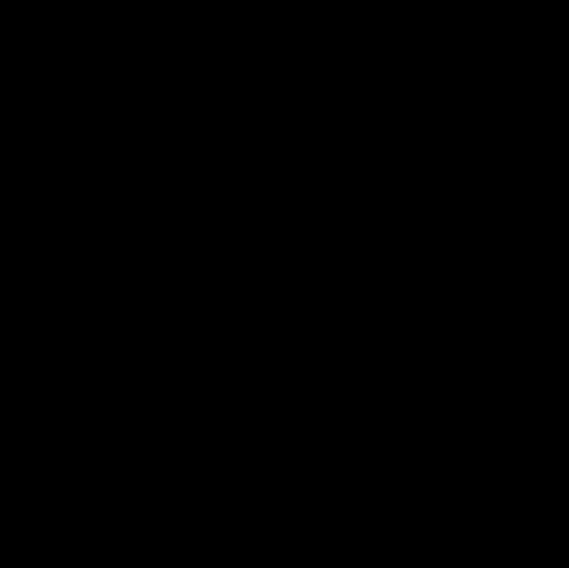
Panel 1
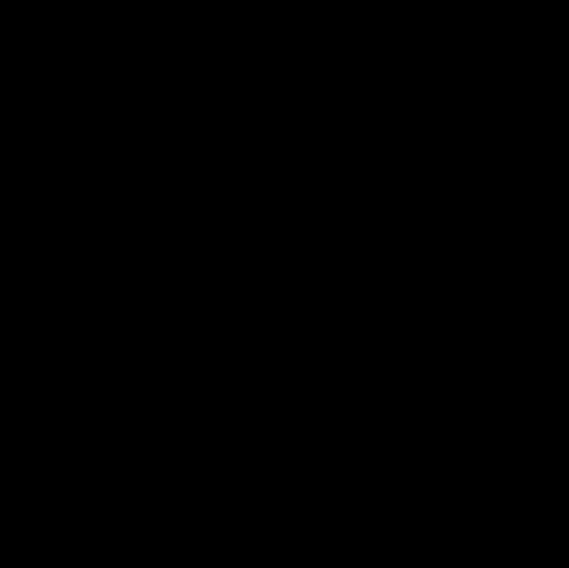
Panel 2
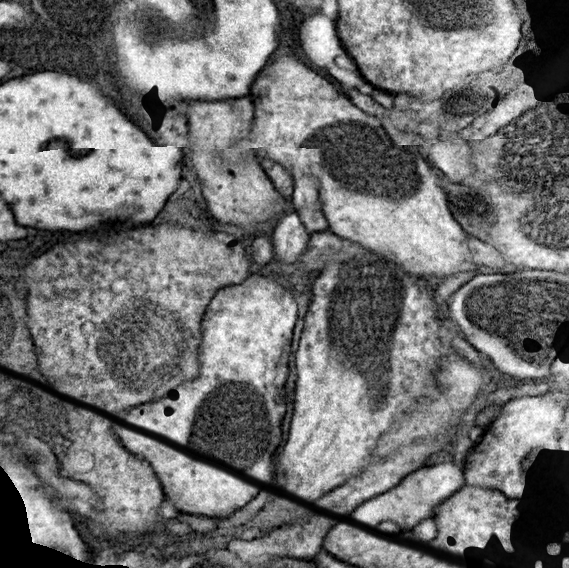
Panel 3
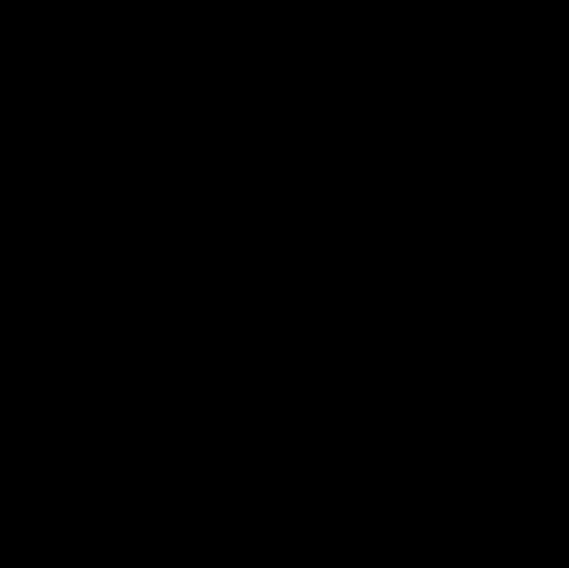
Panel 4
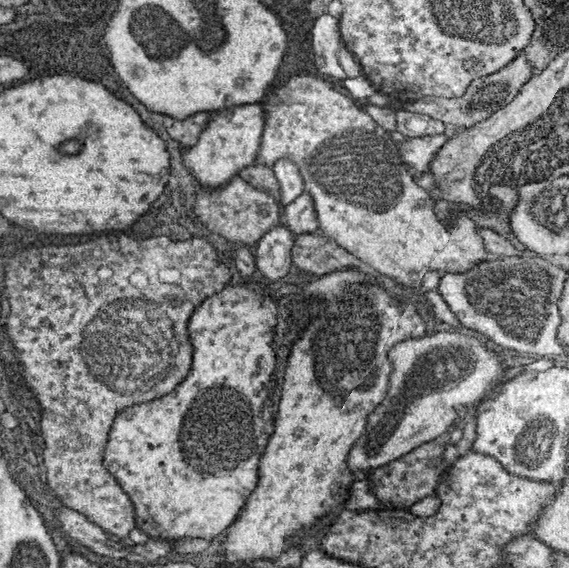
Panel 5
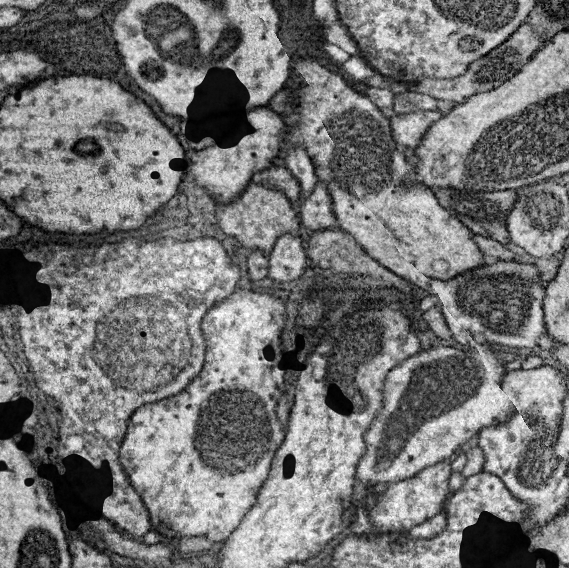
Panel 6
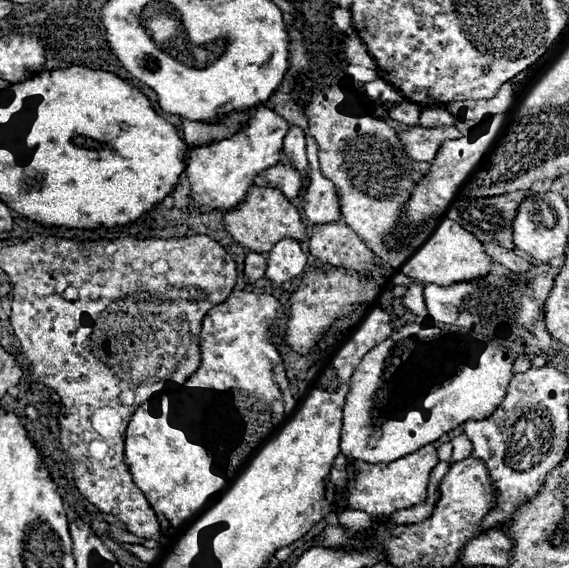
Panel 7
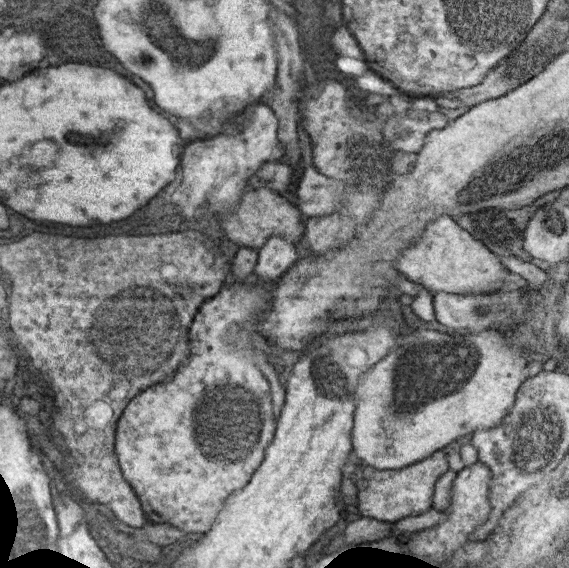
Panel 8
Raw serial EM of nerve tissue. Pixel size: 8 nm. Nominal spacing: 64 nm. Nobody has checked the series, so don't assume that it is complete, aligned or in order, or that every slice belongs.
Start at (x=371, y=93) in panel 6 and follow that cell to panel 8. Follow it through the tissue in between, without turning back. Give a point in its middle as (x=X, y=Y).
(x=401, y=102)

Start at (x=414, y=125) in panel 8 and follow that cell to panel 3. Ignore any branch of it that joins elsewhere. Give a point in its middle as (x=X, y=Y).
(x=451, y=155)

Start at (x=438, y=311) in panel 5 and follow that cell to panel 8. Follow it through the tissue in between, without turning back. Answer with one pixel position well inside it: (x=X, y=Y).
(x=423, y=305)

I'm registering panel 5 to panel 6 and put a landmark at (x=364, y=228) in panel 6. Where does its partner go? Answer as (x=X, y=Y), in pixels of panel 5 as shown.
(x=350, y=229)

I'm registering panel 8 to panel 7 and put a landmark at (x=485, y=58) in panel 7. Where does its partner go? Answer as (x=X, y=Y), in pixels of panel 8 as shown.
(x=469, y=45)

